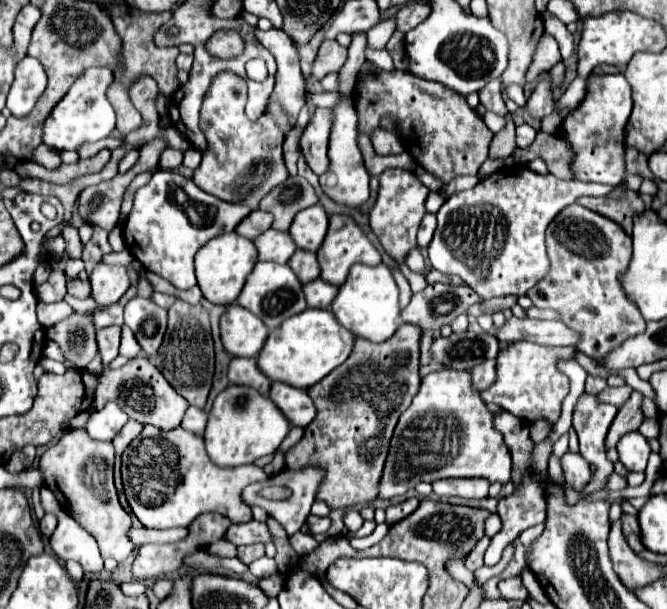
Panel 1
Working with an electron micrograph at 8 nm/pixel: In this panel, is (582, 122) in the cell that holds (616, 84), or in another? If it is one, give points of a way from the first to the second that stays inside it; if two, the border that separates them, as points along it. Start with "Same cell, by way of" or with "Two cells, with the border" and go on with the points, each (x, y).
Same cell, by way of (602, 105)

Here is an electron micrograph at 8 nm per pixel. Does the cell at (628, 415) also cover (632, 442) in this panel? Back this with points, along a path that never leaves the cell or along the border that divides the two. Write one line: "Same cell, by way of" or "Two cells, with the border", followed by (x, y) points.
Two cells, with the border (615, 448), (615, 446), (618, 444), (618, 441), (624, 435), (626, 435), (626, 433), (638, 430)

